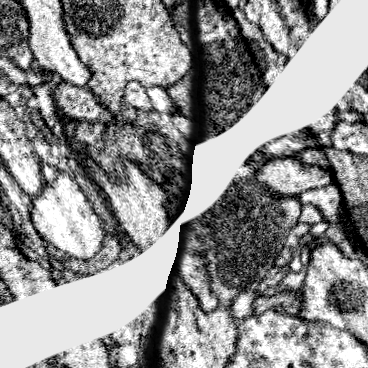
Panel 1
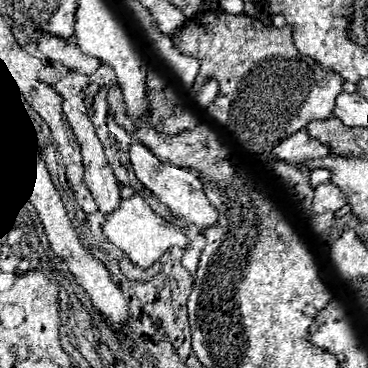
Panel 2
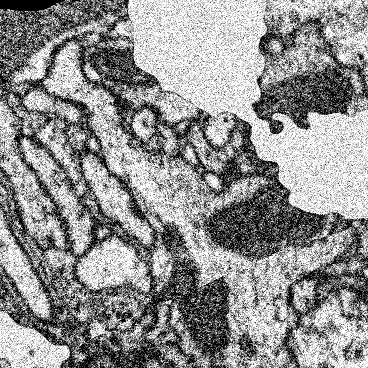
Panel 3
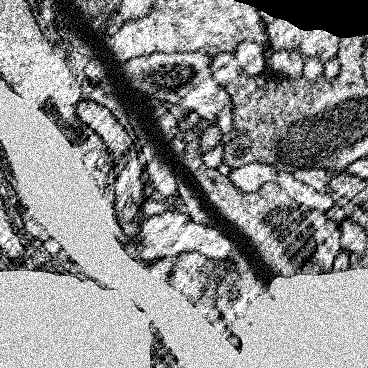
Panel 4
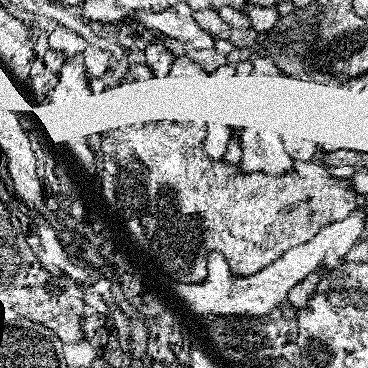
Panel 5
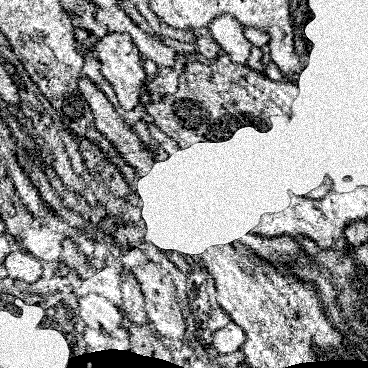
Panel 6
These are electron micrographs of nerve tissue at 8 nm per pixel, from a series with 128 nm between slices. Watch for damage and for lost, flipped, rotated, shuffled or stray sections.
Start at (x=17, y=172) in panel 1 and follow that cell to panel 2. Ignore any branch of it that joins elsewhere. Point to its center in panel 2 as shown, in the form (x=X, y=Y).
(x=98, y=175)

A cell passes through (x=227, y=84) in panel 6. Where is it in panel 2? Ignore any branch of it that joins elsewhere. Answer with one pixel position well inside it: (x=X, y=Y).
(x=252, y=294)

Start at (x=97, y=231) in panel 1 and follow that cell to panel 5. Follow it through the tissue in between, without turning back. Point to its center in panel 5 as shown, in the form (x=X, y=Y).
(x=261, y=293)

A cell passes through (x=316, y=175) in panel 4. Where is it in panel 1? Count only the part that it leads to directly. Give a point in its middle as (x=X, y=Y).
(x=289, y=177)

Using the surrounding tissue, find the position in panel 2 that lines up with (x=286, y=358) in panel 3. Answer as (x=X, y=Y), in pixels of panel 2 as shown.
(x=322, y=334)

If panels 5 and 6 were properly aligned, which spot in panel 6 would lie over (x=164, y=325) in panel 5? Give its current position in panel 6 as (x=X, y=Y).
(x=179, y=274)

